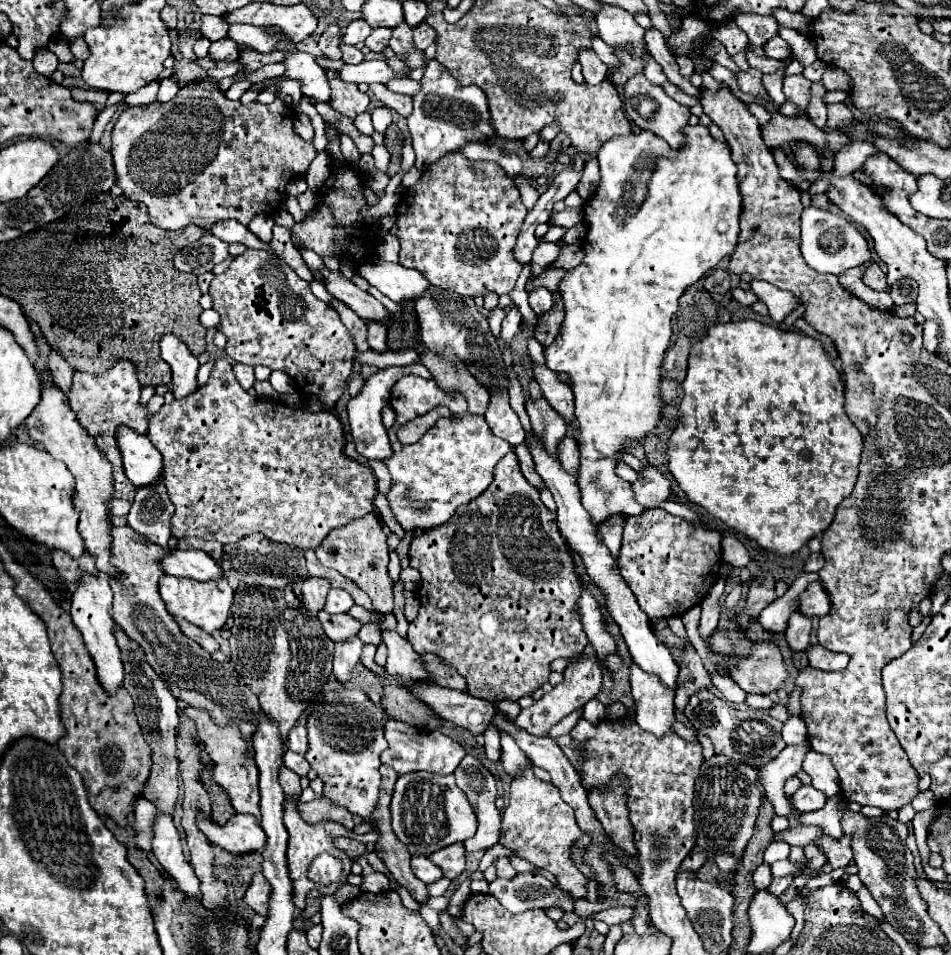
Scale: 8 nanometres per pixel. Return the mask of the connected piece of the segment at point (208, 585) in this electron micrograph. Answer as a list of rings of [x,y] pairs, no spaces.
[[[163,574],[161,580],[159,580],[159,594],[161,594],[161,598],[167,606],[167,612],[171,616],[185,618],[191,624],[205,630],[207,634],[221,630],[221,626],[229,618],[229,608],[231,608],[231,602],[233,602],[233,590],[231,590],[231,586],[225,578],[199,582],[199,580],[191,580],[191,578],[175,578],[175,576]]]

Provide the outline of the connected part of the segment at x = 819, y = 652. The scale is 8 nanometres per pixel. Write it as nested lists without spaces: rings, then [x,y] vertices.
[[[809,646],[807,650],[807,656],[809,656],[809,662],[813,664],[813,668],[817,670],[827,670],[827,672],[833,672],[833,670],[845,670],[847,668],[847,662],[849,662],[849,656],[847,654],[839,654],[839,652],[829,652],[827,648],[823,646]]]

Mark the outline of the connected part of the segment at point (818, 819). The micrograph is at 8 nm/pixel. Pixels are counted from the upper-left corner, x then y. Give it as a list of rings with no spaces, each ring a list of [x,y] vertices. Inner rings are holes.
[[[839,794],[833,796],[833,798],[829,798],[827,804],[825,804],[819,812],[799,814],[799,818],[797,818],[799,826],[819,826],[819,830],[821,830],[823,834],[829,834],[829,836],[833,836],[833,838],[843,836],[843,830],[841,830],[839,820],[841,820],[843,812],[847,810],[847,806],[845,806],[845,808],[839,808],[837,802],[839,802]]]

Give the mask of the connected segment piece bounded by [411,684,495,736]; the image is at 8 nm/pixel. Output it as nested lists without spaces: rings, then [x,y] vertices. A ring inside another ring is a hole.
[[[415,684],[411,686],[411,692],[441,718],[469,730],[473,736],[483,734],[495,716],[495,704],[475,698],[469,692],[449,690],[437,684]]]

